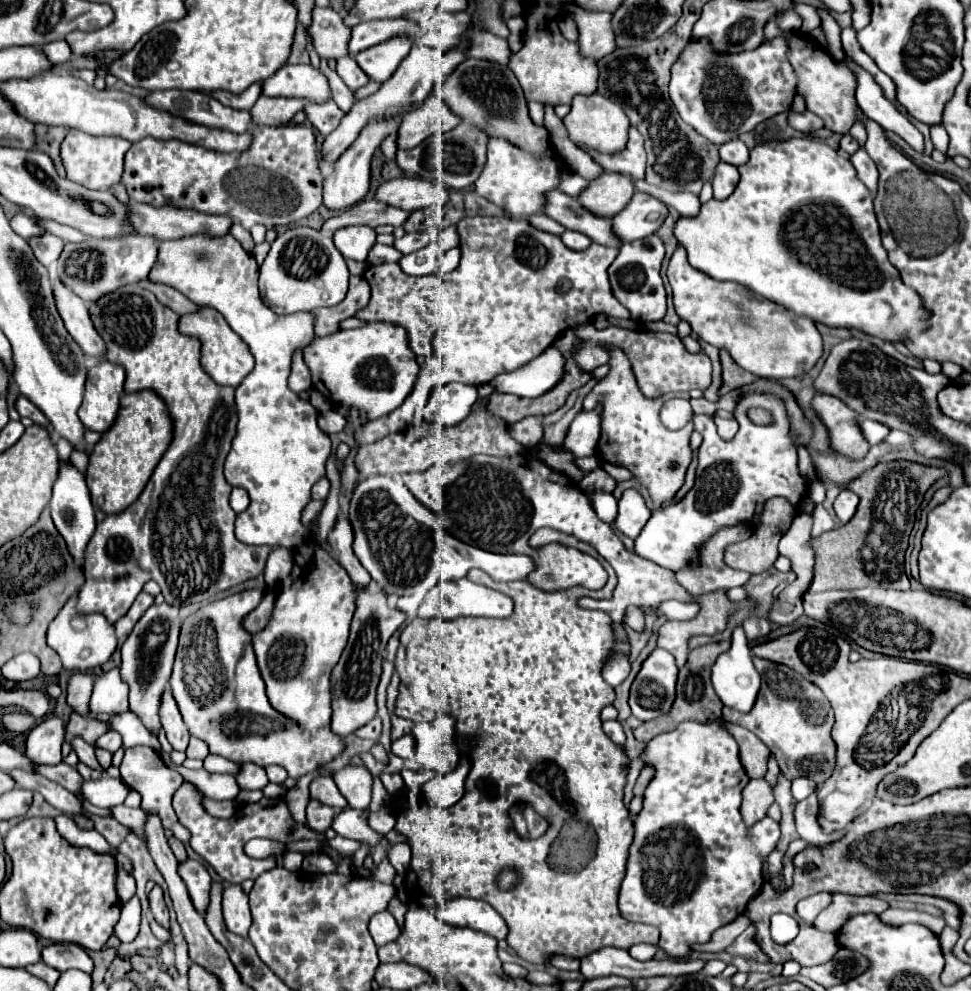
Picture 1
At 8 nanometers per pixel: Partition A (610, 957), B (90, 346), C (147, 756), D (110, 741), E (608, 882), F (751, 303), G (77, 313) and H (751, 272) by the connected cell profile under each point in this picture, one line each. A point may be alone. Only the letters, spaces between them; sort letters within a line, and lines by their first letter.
A
B G
C
D
E
F
H

